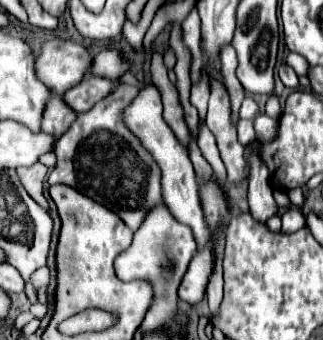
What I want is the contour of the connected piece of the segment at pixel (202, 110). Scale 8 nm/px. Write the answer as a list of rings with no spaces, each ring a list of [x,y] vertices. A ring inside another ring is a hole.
[[[203,71],[199,85],[193,85],[193,89],[191,89],[191,103],[197,107],[199,117],[207,115],[207,99],[209,99],[209,87],[207,87],[207,79],[205,79],[205,71]]]

